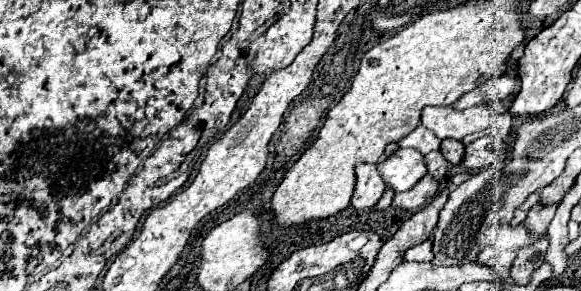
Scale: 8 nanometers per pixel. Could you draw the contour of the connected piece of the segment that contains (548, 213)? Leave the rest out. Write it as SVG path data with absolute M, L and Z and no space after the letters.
M535 204L535 206L531 208L531 212L527 214L525 224L527 224L529 228L533 228L531 232L545 234L549 222L551 222L553 216L555 216L555 210L557 210L557 204Z

